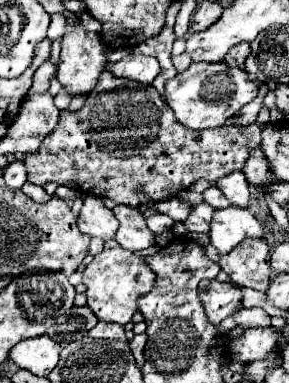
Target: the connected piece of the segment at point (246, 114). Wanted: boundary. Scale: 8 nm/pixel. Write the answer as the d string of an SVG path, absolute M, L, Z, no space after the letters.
M255 99L255 107L242 107L240 109L240 119L236 121L236 125L250 125L256 121L256 115L258 115L258 109L260 109L261 99Z

